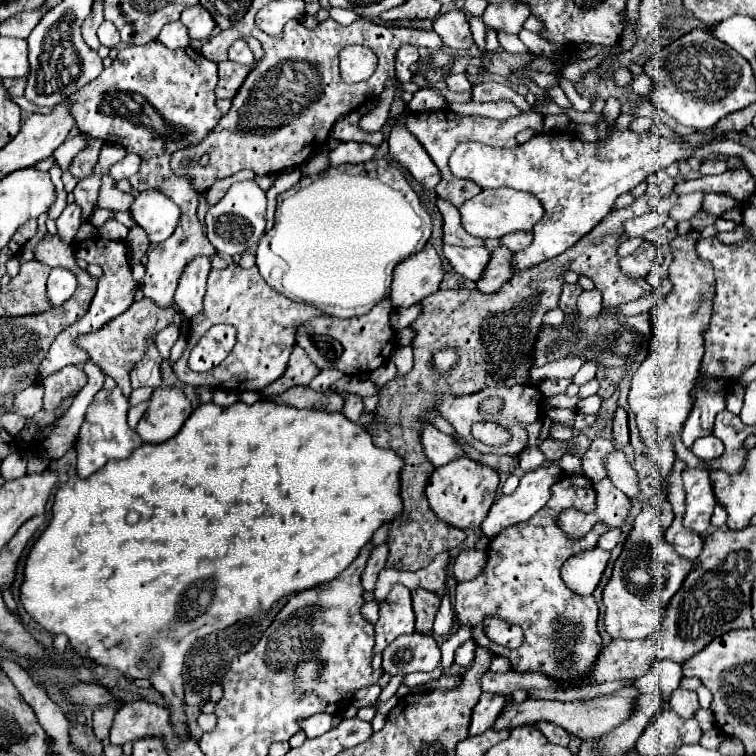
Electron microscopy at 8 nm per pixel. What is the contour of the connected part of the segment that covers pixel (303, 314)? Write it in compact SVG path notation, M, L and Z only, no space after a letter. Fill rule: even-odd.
M230 264L226 270L212 270L208 276L208 288L204 294L204 308L198 316L194 316L188 322L188 346L182 352L180 360L172 364L172 370L184 384L190 384L190 386L212 386L234 394L242 394L250 390L258 392L260 388L266 388L268 384L272 384L276 378L282 376L294 346L296 328L302 322L306 322L310 316L320 316L320 314L322 312L318 308L292 302L286 296L272 290L268 284L264 284L264 278L260 276L256 266L242 270L238 264ZM220 322L234 324L238 330L238 342L230 358L210 372L204 372L204 374L192 372L186 364L188 350L208 332L208 328Z

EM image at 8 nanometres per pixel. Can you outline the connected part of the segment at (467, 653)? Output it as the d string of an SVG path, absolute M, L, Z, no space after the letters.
M468 640L468 642L464 642L464 644L456 650L454 662L456 662L458 666L468 668L468 666L472 664L472 660L474 660L474 642L472 642L472 640Z

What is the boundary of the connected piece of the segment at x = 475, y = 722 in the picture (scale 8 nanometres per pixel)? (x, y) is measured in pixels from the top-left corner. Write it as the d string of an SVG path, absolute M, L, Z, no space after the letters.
M482 694L476 708L472 710L472 720L470 720L470 728L468 734L476 736L480 732L486 732L488 728L492 728L494 720L498 718L498 714L504 710L506 706L506 696L500 694Z

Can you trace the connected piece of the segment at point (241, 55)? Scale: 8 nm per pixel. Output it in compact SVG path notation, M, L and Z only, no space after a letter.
M236 40L228 50L228 60L240 62L240 64L254 64L254 56L244 40Z

